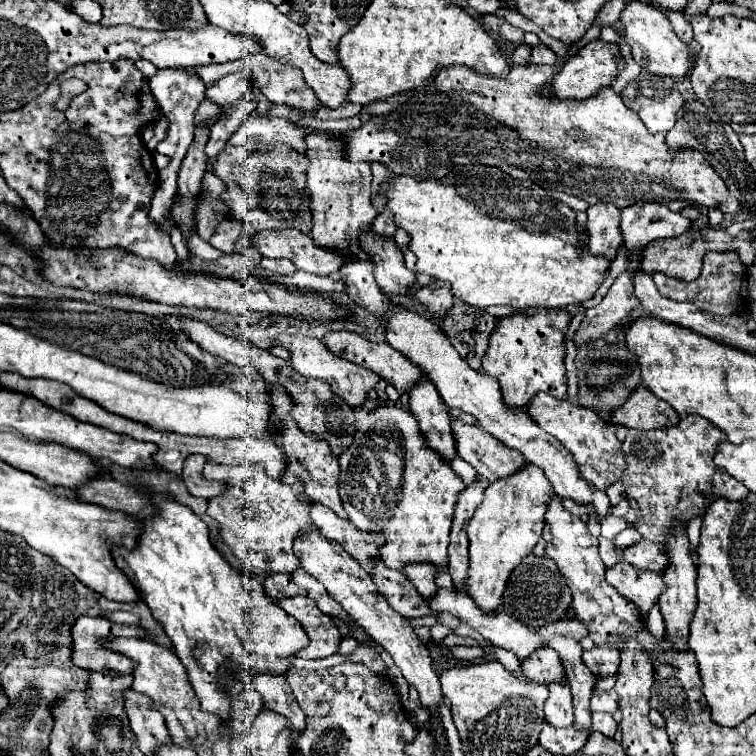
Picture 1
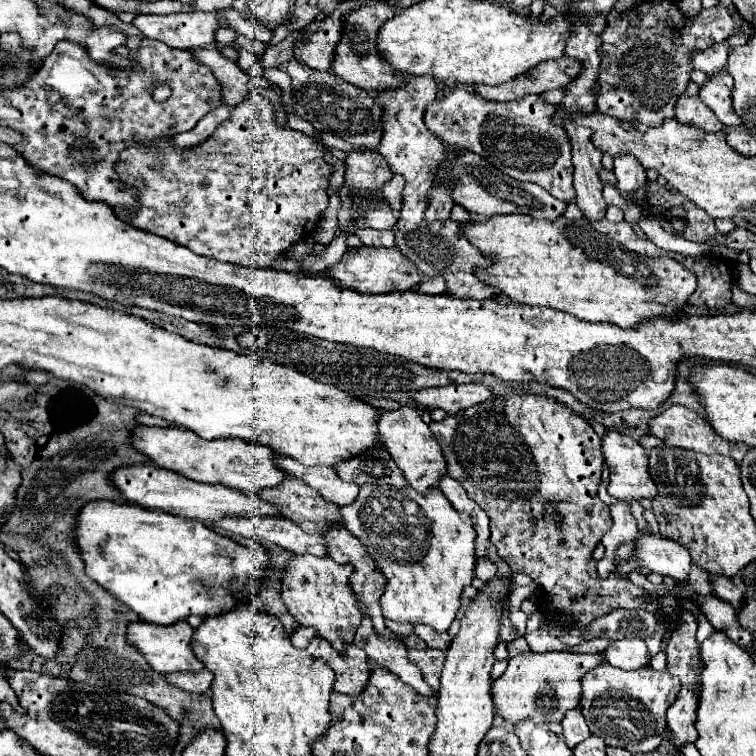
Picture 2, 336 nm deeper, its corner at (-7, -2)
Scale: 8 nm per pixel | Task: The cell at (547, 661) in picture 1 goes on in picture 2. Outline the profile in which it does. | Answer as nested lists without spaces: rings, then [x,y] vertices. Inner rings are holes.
[[[579,708],[577,710],[569,710],[563,718],[563,734],[565,734],[565,744],[569,748],[575,748],[575,744],[587,740],[587,736],[591,736],[589,728],[587,728],[587,722],[583,720]]]

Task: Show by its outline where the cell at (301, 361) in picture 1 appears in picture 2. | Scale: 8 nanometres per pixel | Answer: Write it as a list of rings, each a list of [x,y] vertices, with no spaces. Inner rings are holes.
[[[409,406],[399,410],[383,410],[379,418],[379,438],[383,440],[387,452],[393,456],[395,464],[403,470],[407,482],[419,494],[425,494],[429,488],[437,488],[439,480],[447,474],[447,464],[443,460],[439,442],[435,440],[429,426],[421,420],[419,410]]]

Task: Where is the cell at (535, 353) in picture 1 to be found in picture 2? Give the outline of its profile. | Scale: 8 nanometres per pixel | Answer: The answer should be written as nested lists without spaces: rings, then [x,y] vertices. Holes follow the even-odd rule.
[[[523,394],[507,396],[507,400],[493,398],[455,416],[445,416],[441,422],[431,422],[431,430],[441,444],[449,476],[461,480],[467,496],[489,514],[491,542],[497,546],[497,554],[509,564],[511,572],[531,576],[533,582],[545,590],[547,602],[541,602],[539,610],[545,612],[547,620],[557,620],[553,614],[573,616],[583,640],[589,640],[587,624],[591,624],[595,616],[603,616],[603,612],[615,608],[647,610],[651,614],[657,612],[657,600],[647,590],[631,584],[627,576],[611,574],[607,580],[599,580],[593,550],[613,522],[607,504],[597,496],[603,466],[601,438],[585,418],[573,414],[567,406],[551,398]],[[547,504],[553,504],[561,522],[547,514]]]

